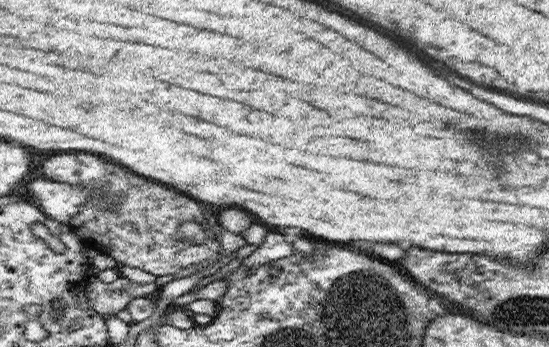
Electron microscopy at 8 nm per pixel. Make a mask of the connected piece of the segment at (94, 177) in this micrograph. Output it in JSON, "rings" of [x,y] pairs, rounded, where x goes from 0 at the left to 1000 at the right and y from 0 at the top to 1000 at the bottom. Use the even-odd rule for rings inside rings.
{"rings":[[[160,438],[109,444],[80,467],[80,507],[98,524],[200,548],[204,559],[226,565],[226,588],[219,599],[189,605],[164,588],[128,640],[128,657],[142,669],[142,680],[157,697],[160,715],[175,715],[186,732],[204,738],[215,761],[255,772],[288,801],[302,790],[321,790],[332,772],[364,761],[372,749],[379,761],[393,761],[404,744],[397,732],[401,703],[390,692],[390,663],[368,634],[361,582],[353,582],[350,571],[335,559],[324,559],[321,548],[291,524],[262,519],[248,507],[240,490],[226,484],[222,473],[200,467],[193,455],[182,455]],[[332,640],[361,640],[372,657],[375,686],[364,709],[339,703],[335,692],[324,686],[324,651]]]}

